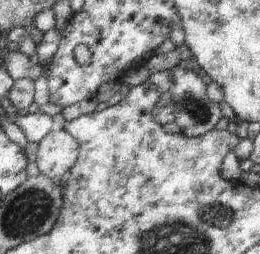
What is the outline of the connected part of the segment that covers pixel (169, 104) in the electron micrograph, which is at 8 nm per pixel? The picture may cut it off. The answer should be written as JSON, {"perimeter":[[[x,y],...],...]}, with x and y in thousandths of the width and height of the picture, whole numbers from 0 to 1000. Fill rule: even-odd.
{"perimeter":[[[681,252],[650,276],[662,339],[642,366],[619,370],[615,398],[588,437],[592,472],[623,492],[673,480],[715,539],[777,539],[827,512],[838,480],[854,472],[854,433],[846,433],[846,409],[831,409],[800,386],[800,370],[792,370],[800,331],[762,291],[715,276],[704,252]]]}

